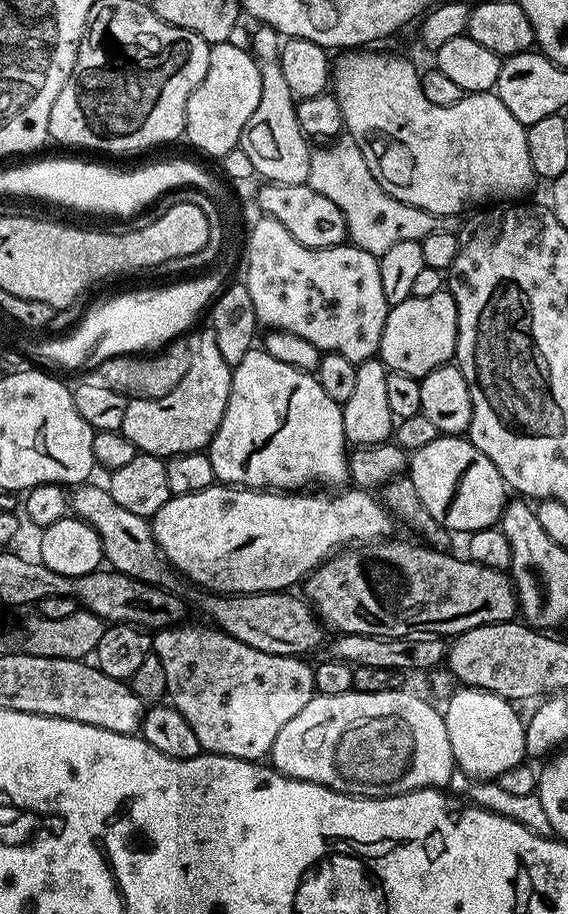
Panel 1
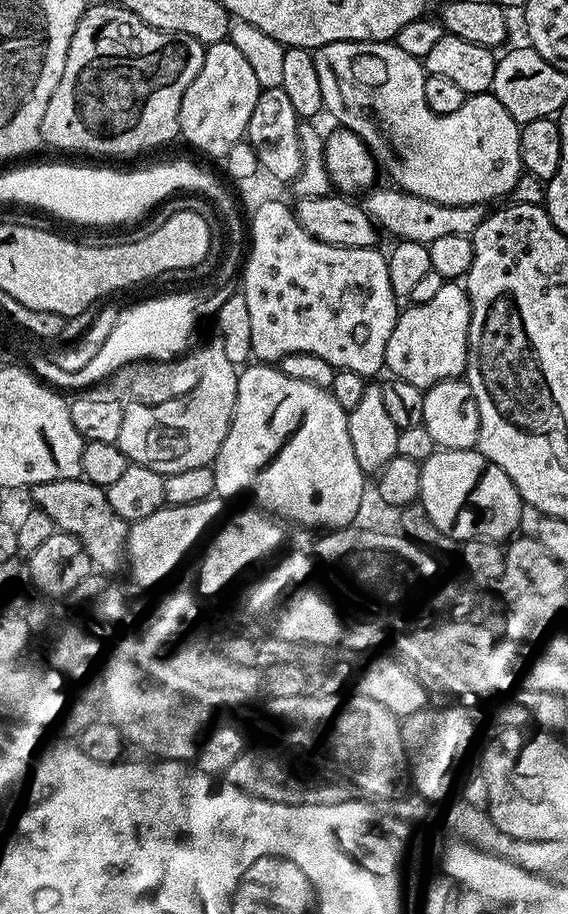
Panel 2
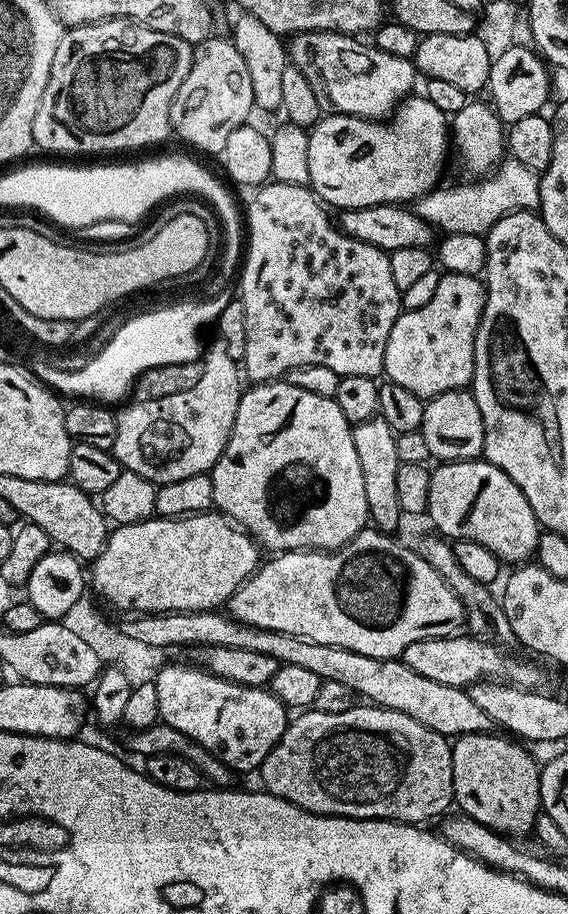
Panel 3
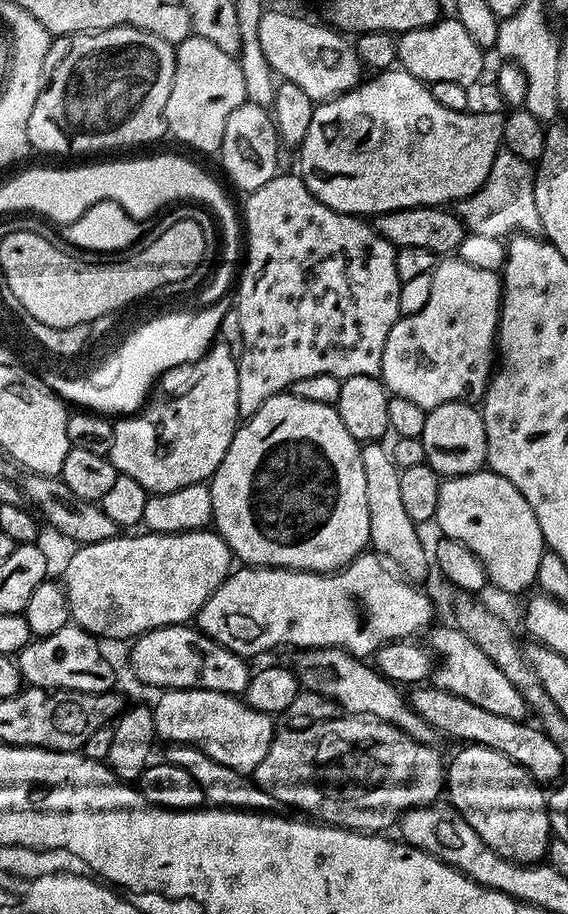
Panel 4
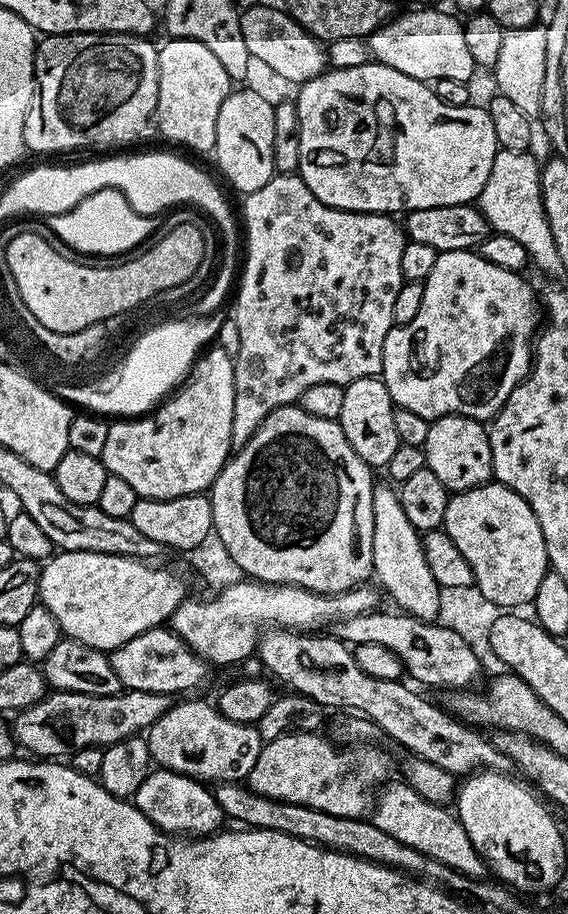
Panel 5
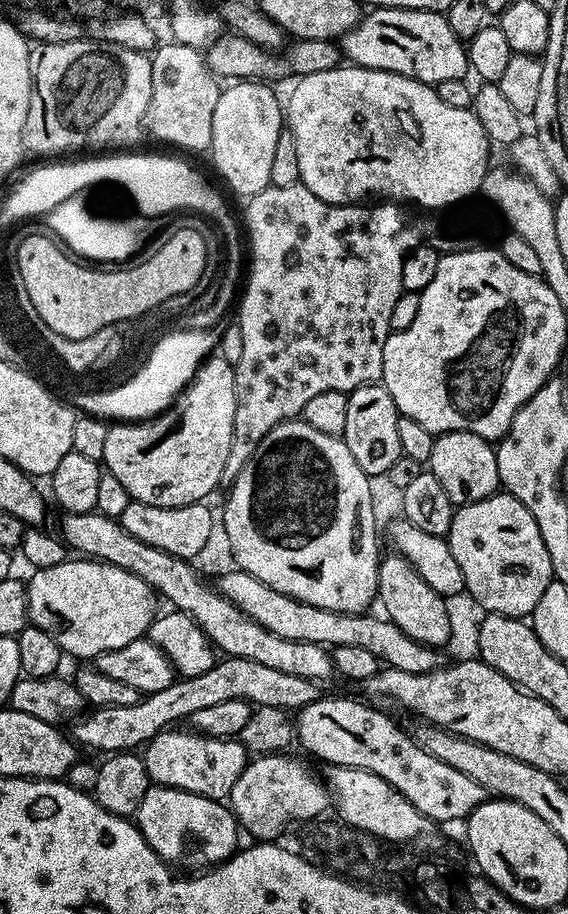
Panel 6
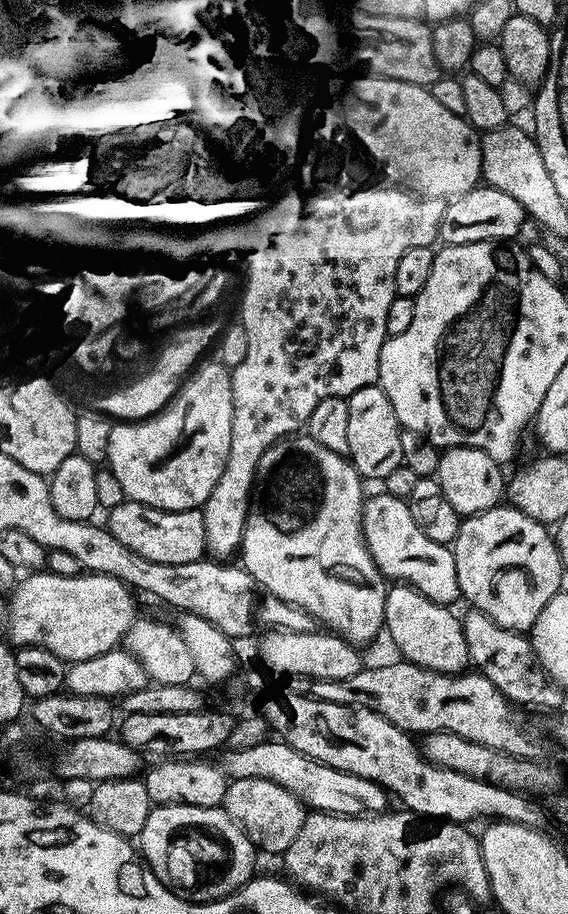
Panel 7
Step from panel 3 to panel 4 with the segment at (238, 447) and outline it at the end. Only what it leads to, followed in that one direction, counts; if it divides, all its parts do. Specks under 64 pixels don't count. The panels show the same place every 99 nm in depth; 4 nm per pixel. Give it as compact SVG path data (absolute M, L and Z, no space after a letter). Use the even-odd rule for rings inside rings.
M292 391L280 392L274 398L266 398L262 406L253 416L247 417L237 427L234 438L230 442L230 450L226 450L226 458L212 475L212 524L215 531L227 542L237 561L258 568L295 568L298 572L336 572L345 568L350 561L356 559L370 544L370 509L366 507L366 474L362 474L361 445L342 426L342 418L335 407L322 402L306 402L306 398L298 398Z

